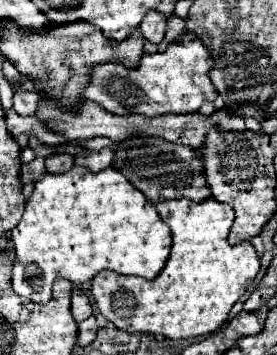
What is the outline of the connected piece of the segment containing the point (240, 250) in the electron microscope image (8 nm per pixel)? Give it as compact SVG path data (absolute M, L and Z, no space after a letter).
M209 197L205 201L191 201L191 199L171 199L157 203L159 217L171 229L171 253L155 279L143 279L135 275L121 275L115 271L99 271L91 281L91 295L101 311L101 315L111 321L117 329L129 333L155 333L165 335L169 339L191 339L199 335L207 335L223 325L235 301L245 293L247 283L255 279L261 263L255 253L255 247L249 241L241 241L237 245L227 243L227 233L235 219L235 211L229 203L219 203L217 199Z

